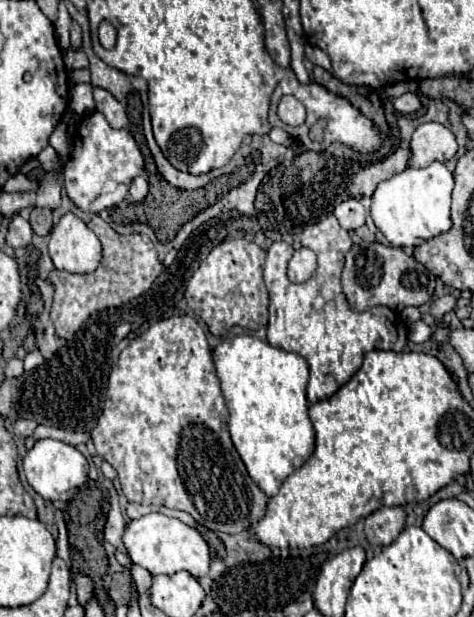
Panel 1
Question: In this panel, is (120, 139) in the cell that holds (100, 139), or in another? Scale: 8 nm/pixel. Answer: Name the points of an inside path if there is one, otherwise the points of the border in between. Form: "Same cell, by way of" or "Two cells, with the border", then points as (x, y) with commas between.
Same cell, by way of (106, 146)

